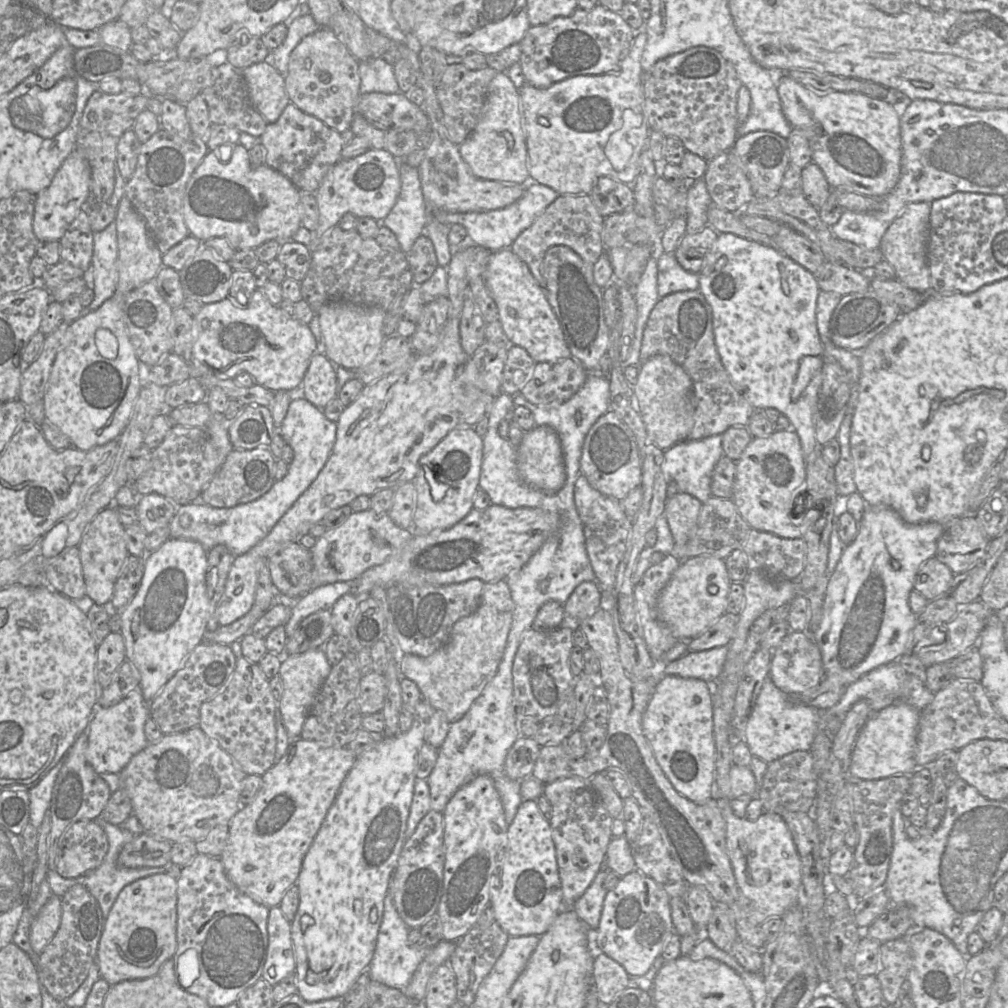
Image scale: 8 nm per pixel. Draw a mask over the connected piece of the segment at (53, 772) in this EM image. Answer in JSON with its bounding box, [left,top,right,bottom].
[28,761,63,828]

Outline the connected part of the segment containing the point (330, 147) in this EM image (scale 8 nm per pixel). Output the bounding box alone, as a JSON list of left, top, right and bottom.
[259,103,343,193]

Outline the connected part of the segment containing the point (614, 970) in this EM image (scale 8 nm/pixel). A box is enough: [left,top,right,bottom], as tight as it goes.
[592,952,630,1007]

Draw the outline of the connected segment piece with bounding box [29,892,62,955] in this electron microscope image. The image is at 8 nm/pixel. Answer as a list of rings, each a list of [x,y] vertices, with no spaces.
[[[53,894],[34,917],[29,932],[30,945],[40,955],[57,932],[62,916],[61,898]]]

